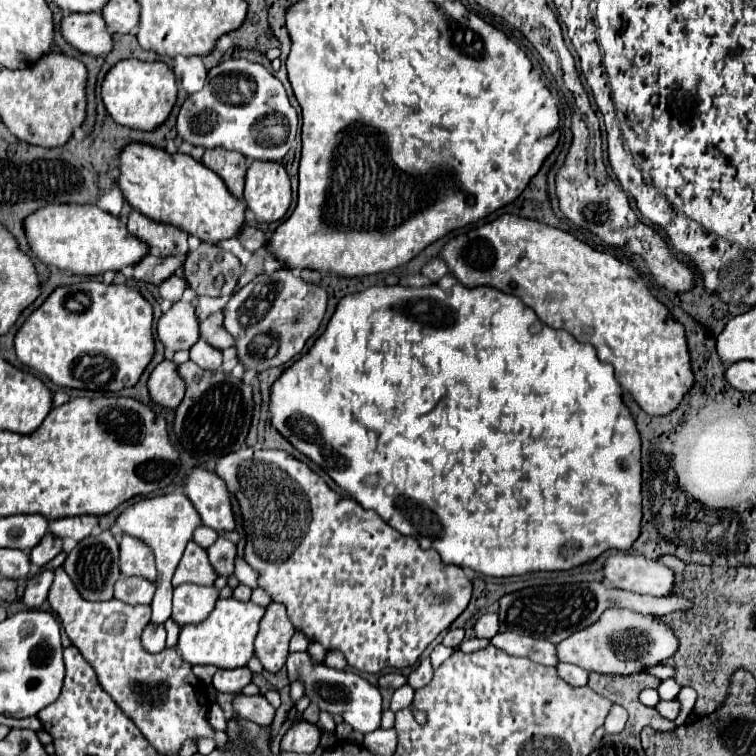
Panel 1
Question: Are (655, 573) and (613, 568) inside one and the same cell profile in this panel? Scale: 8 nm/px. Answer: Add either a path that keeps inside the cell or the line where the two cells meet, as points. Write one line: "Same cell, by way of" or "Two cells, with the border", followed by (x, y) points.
Same cell, by way of (634, 566)

